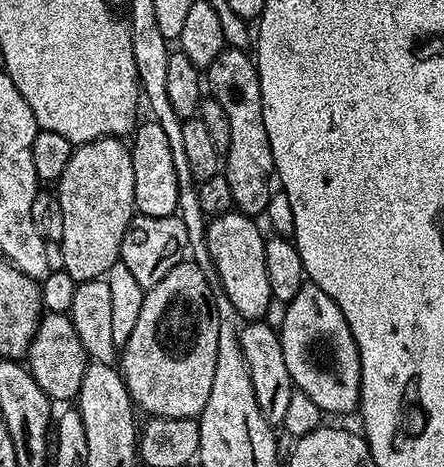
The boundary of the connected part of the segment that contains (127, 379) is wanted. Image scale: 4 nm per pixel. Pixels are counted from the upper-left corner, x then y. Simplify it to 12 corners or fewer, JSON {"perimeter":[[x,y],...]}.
{"perimeter":[[184,259],[146,290],[121,346],[132,402],[198,418],[219,316]]}

